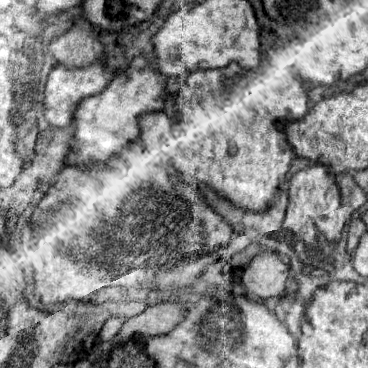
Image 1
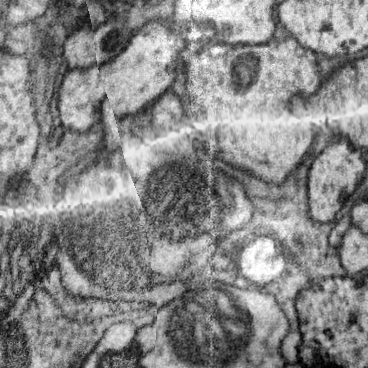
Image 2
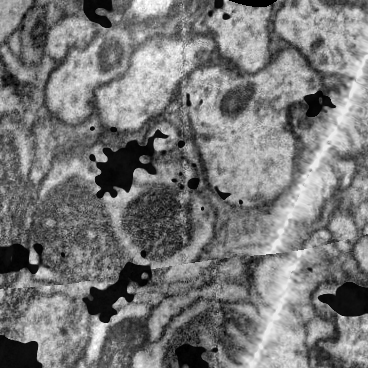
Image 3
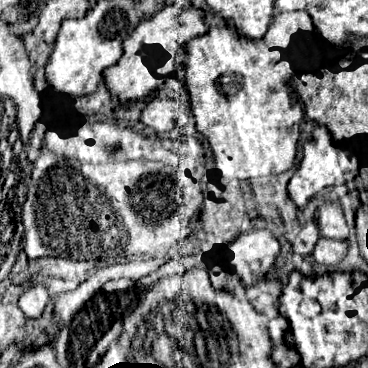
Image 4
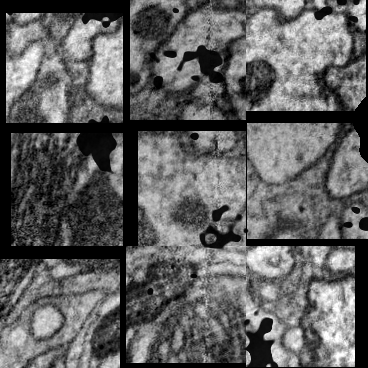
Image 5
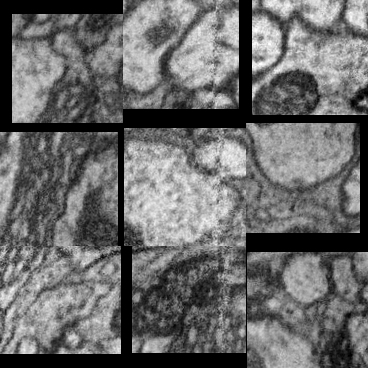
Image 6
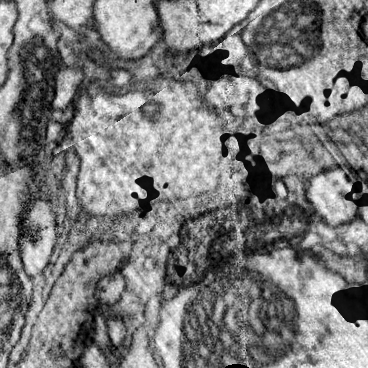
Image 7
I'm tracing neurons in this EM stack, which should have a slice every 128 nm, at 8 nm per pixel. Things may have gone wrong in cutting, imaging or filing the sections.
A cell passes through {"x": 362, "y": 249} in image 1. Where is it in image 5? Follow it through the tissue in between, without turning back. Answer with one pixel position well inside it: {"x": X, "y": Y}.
{"x": 342, "y": 262}

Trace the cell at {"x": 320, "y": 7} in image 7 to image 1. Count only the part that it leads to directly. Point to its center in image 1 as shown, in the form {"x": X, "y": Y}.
{"x": 239, "y": 151}

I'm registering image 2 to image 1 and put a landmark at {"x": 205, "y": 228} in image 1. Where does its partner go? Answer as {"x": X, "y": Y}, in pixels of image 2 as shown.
{"x": 222, "y": 208}

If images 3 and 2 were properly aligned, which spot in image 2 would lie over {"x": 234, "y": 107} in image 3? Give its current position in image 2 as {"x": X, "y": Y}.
{"x": 242, "y": 81}

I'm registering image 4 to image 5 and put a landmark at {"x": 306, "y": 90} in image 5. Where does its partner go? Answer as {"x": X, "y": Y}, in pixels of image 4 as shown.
{"x": 283, "y": 92}

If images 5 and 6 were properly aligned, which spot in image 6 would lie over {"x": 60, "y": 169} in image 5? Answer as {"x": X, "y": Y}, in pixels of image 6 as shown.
{"x": 58, "y": 185}

